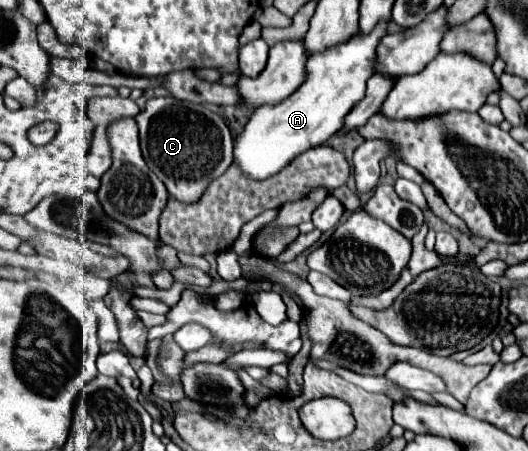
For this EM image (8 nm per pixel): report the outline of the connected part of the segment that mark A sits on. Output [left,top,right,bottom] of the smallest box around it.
[235,21,387,179]

